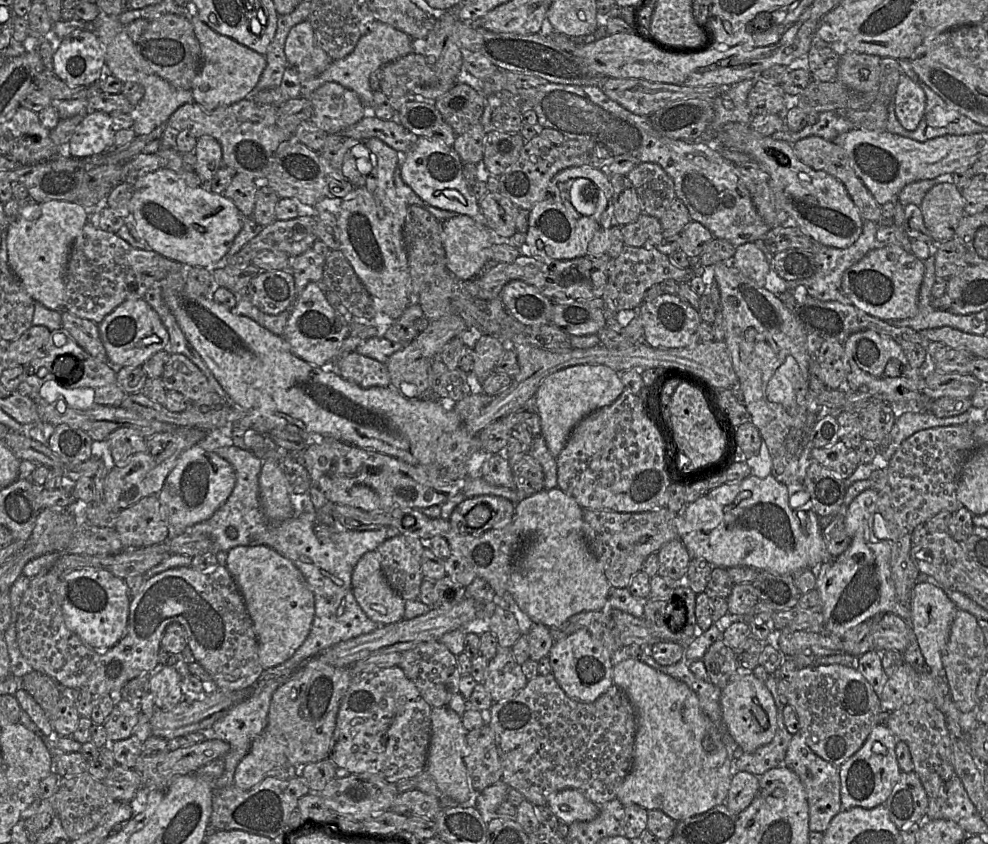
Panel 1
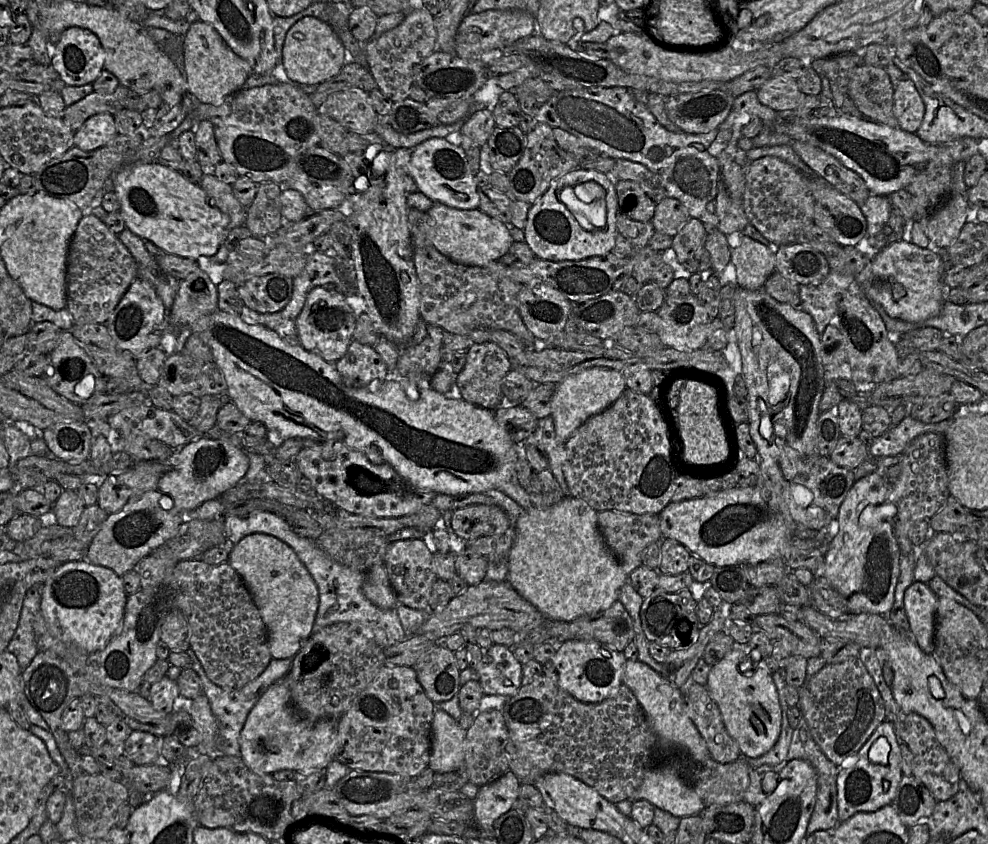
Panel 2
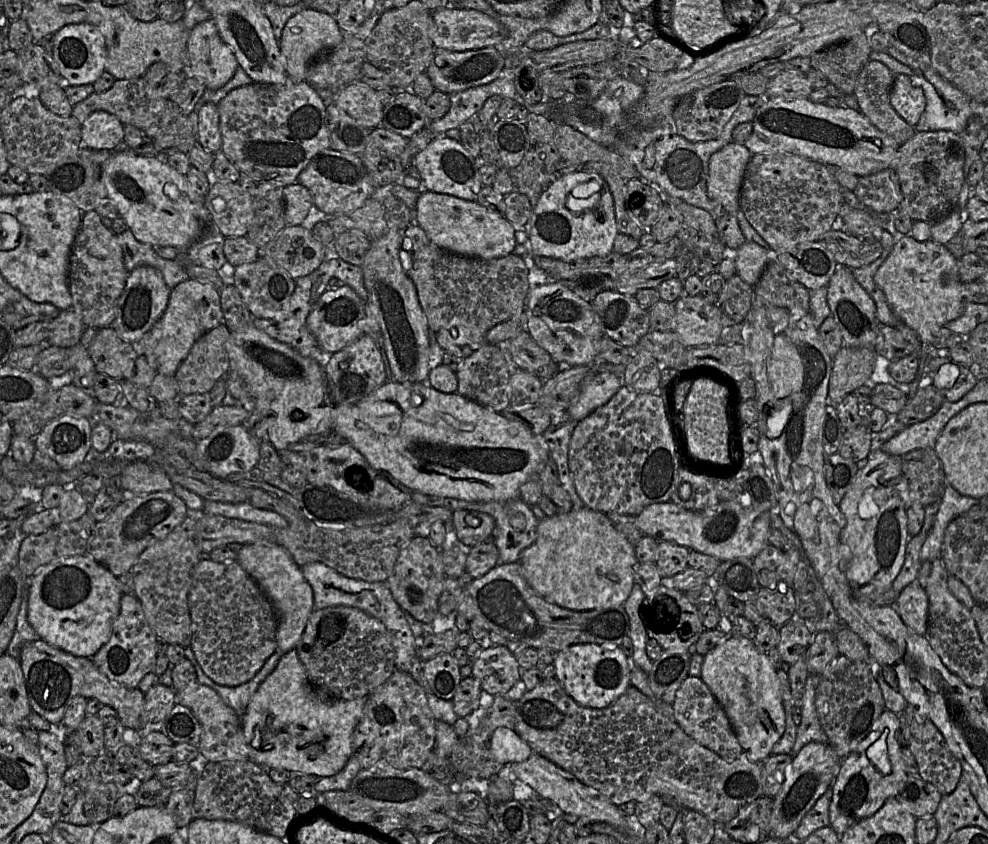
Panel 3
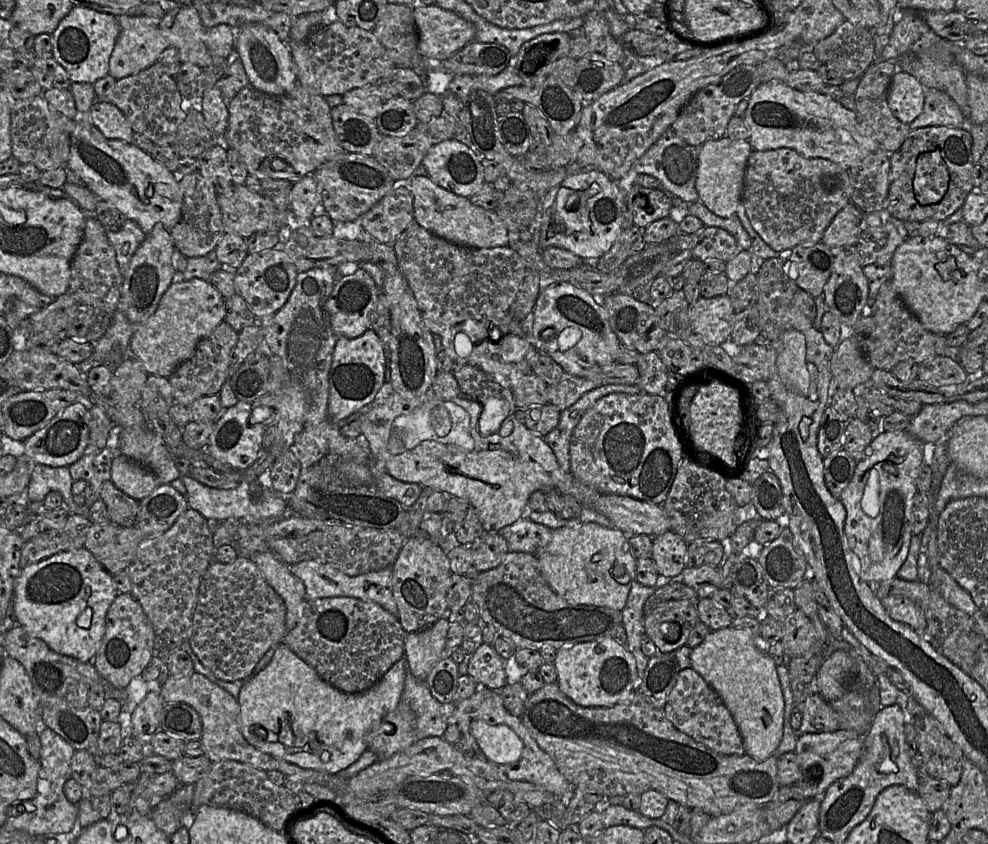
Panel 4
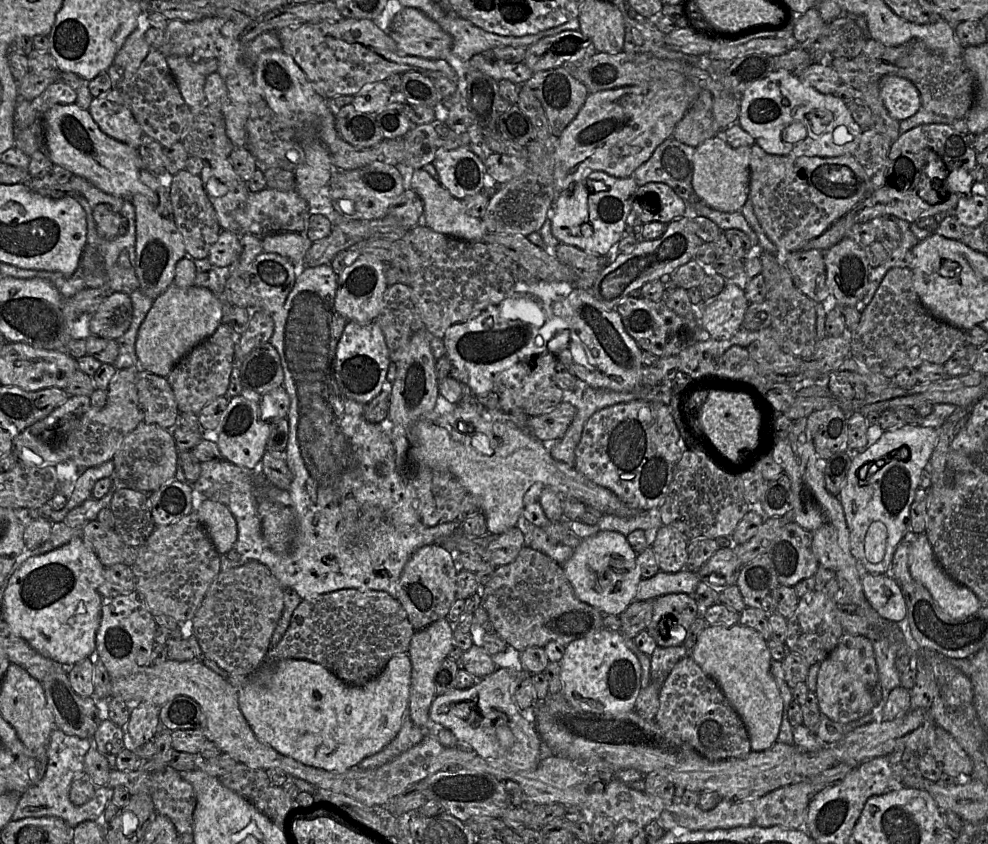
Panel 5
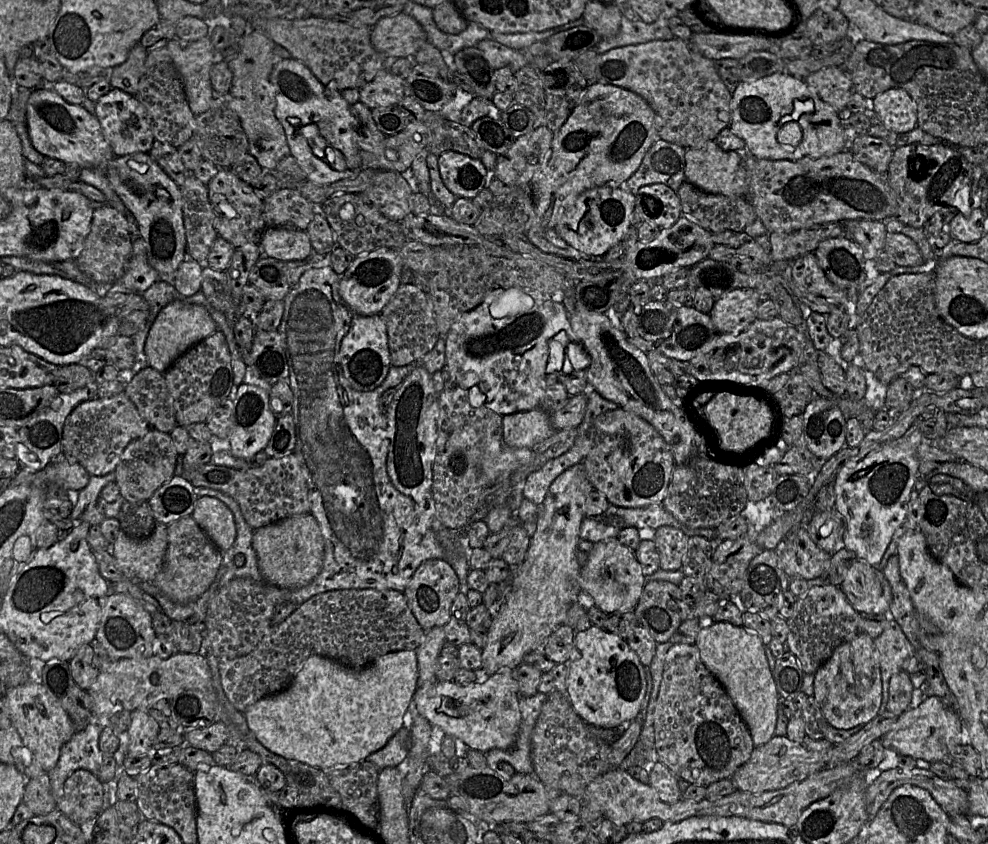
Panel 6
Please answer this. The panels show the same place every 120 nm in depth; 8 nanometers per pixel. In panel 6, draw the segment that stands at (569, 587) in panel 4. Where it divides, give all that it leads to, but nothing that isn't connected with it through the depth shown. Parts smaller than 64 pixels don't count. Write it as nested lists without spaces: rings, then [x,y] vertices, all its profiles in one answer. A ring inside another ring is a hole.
[[[609,538],[594,543],[586,564],[580,567],[579,583],[581,590],[593,599],[594,605],[613,614],[635,608],[645,585],[645,576],[635,551],[620,543],[617,538]]]

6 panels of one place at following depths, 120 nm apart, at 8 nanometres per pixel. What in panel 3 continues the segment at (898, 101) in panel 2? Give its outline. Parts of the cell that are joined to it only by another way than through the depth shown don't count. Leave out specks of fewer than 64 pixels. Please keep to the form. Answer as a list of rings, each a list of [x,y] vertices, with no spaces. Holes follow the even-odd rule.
[[[910,75],[895,77],[891,103],[903,123],[908,128],[914,129],[924,109],[922,86]]]

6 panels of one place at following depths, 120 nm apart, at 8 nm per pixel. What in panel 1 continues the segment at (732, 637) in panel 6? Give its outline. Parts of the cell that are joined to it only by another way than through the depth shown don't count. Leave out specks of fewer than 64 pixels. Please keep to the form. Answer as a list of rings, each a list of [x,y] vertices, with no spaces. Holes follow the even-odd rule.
[[[740,669],[721,690],[720,707],[725,725],[741,749],[746,753],[769,744],[777,731],[777,707],[765,683],[752,670]]]

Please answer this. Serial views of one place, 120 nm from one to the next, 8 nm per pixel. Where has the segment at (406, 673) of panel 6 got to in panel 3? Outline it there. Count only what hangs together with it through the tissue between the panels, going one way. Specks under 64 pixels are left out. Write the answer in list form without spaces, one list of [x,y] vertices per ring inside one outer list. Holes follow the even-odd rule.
[[[296,649],[282,654],[274,671],[260,684],[241,718],[250,760],[265,769],[286,769],[291,773],[304,773],[316,777],[337,774],[352,756],[352,737],[362,718],[367,697],[341,700],[315,687],[299,660]]]

